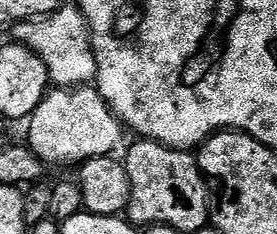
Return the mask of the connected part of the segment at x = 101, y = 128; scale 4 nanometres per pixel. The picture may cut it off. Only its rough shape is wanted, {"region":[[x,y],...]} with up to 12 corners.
{"region":[[97,87],[54,88],[28,118],[48,166],[109,156],[124,125]]}

